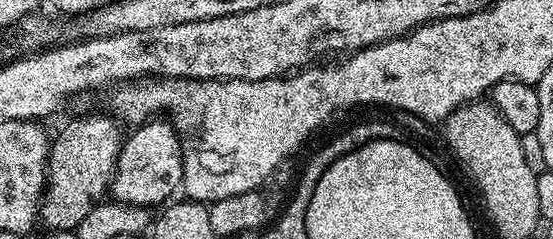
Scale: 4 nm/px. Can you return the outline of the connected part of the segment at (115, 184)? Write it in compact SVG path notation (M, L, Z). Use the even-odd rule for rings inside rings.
M150 120L136 127L130 134L133 135L130 138L128 135L121 143L111 183L112 197L127 206L160 207L176 195L173 194L176 190L182 189L181 142L172 125L165 120Z

